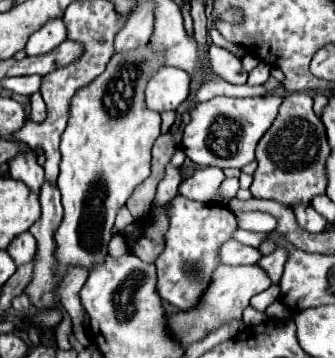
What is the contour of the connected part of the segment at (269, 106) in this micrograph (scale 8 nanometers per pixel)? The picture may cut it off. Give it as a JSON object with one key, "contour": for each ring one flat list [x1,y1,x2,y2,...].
{"contour":[[265,95,265,97,247,97,247,99,233,99,233,97,213,97,211,101,199,103,191,109,191,121,183,129,181,149,185,155,201,165,215,165,219,169,227,167,245,167,255,159,255,147,265,131,277,117,281,105,279,95]]}

